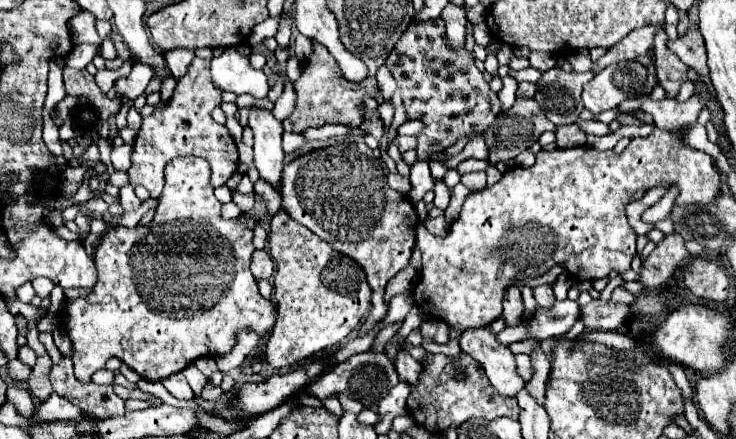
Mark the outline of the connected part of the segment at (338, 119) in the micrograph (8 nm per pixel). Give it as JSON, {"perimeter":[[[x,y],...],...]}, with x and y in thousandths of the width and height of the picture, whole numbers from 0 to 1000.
{"perimeter":[[[425,98],[425,123],[410,153],[410,175],[399,189],[399,212],[402,212],[402,244],[399,257],[383,276],[386,298],[399,298],[410,303],[418,289],[438,289],[443,280],[467,280],[476,289],[486,289],[492,280],[495,253],[484,253],[484,244],[492,235],[495,221],[508,221],[514,212],[511,180],[505,185],[492,185],[489,194],[497,203],[497,212],[484,212],[473,207],[459,189],[457,175],[457,139],[448,130],[443,107]]]}

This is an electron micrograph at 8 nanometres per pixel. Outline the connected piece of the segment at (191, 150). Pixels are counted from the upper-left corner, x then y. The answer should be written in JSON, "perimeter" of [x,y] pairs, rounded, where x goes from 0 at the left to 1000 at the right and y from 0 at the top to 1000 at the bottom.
{"perimeter":[[[264,134],[255,166],[242,185],[231,230],[193,276],[188,312],[182,321],[179,380],[174,385],[179,421],[193,421],[204,435],[204,449],[217,449],[223,417],[223,380],[242,353],[269,353],[285,371],[288,421],[304,421],[323,380],[321,326],[304,285],[288,271],[288,248],[302,235],[302,212],[285,185],[283,139]]]}

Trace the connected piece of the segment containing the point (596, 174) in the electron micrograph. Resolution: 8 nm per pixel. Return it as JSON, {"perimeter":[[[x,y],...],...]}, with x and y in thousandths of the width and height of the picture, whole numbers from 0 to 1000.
{"perimeter":[[[891,289],[880,312],[861,312],[842,353],[793,330],[755,344],[734,339],[723,380],[696,380],[674,421],[639,440],[606,540],[590,540],[576,513],[565,522],[565,563],[573,572],[573,622],[560,658],[560,677],[573,713],[595,722],[620,759],[630,759],[636,749],[663,745],[682,718],[682,686],[690,654],[736,631],[755,604],[766,604],[785,640],[818,636],[832,613],[845,622],[856,613],[867,540],[853,508],[851,467],[861,440],[878,440],[889,426],[902,426],[905,435],[921,426],[916,467],[967,467],[978,444],[973,371],[962,349],[935,330],[932,289],[910,298]]]}

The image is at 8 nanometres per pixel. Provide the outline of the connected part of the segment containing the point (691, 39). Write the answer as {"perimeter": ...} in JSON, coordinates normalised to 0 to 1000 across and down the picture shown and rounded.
{"perimeter":[[[935,62],[935,80],[929,89],[918,89],[918,93],[908,93],[908,107],[938,153],[943,153],[957,189],[962,194],[965,212],[967,212],[967,189],[962,175],[962,148],[959,148],[959,107],[954,98],[954,84],[948,75],[948,62]]]}

